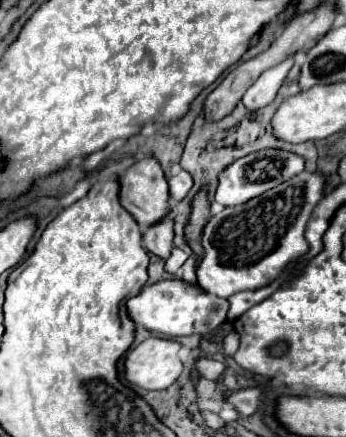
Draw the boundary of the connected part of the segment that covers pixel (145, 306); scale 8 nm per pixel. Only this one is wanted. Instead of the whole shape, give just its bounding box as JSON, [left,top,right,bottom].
[127,279,229,335]

